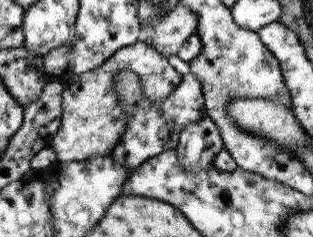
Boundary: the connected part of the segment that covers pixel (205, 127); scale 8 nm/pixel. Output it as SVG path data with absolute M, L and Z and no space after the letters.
M206 113L201 120L182 129L175 149L186 172L199 172L214 166L213 159L224 149L224 144L217 125Z

